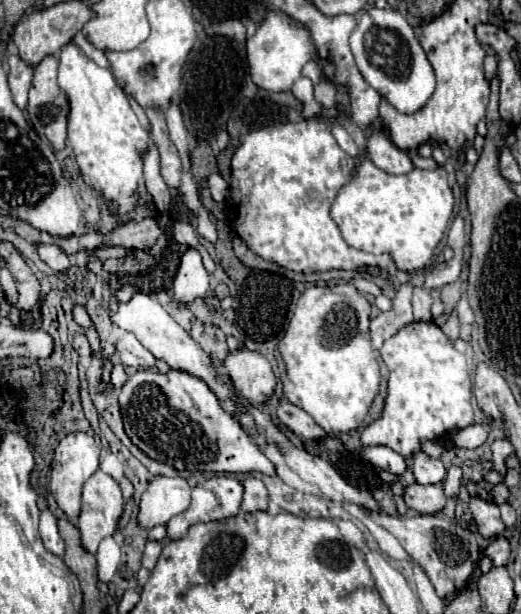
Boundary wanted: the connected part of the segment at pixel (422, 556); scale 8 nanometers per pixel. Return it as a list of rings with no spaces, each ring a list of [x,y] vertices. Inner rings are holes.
[[[366,512],[366,514],[376,524],[380,524],[382,528],[386,528],[388,532],[392,532],[398,538],[402,548],[428,574],[438,596],[442,596],[442,598],[464,588],[476,562],[480,560],[480,548],[476,544],[474,534],[462,526],[452,524],[444,516],[422,514],[422,516],[414,516],[414,518],[398,518],[398,516],[390,516],[386,512]]]

